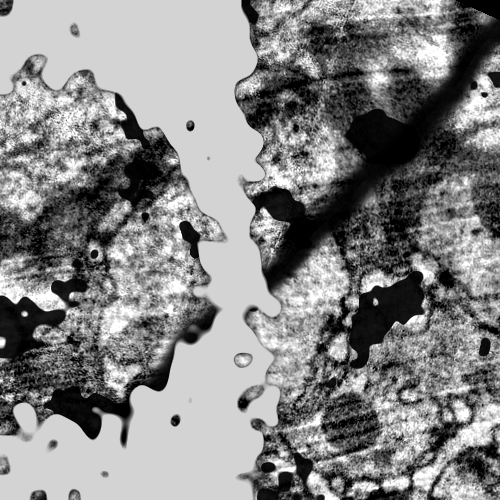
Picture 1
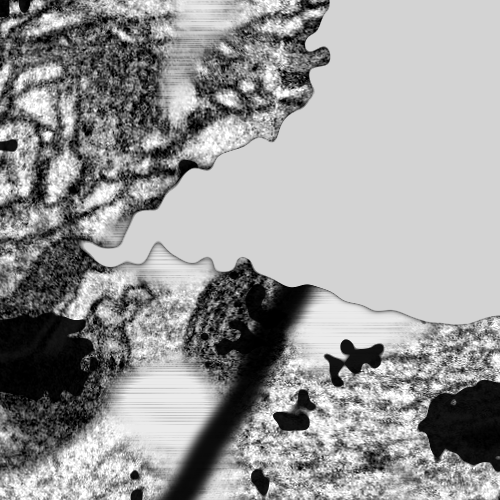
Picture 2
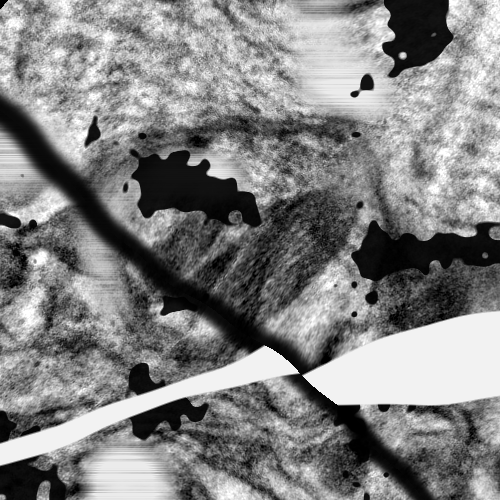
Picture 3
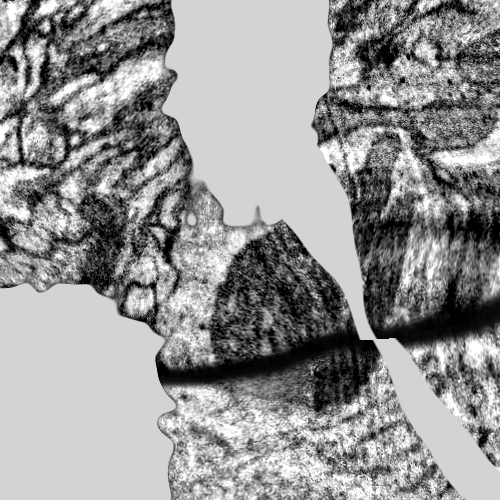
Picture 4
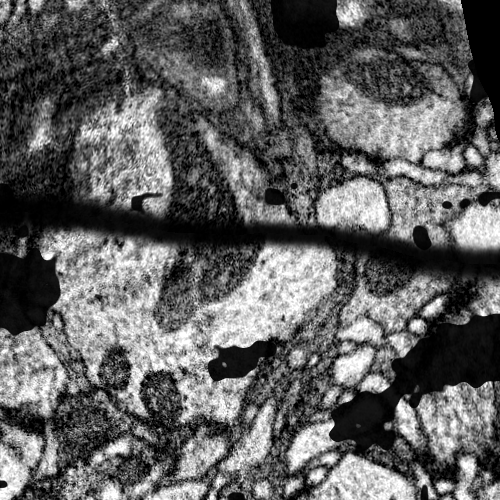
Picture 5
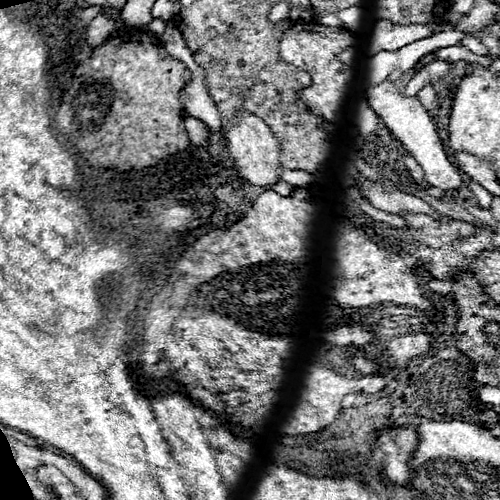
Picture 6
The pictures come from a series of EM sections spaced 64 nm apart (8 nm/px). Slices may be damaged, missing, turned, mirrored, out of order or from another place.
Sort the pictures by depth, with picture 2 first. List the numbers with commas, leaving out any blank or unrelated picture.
2, 4, 3, 6, 1, 5

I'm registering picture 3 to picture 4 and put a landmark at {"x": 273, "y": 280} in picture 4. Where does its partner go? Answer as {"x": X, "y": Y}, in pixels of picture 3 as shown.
{"x": 237, "y": 302}

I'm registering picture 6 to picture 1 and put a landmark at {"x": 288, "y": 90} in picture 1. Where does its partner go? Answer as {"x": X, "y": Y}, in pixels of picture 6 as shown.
{"x": 134, "y": 390}

